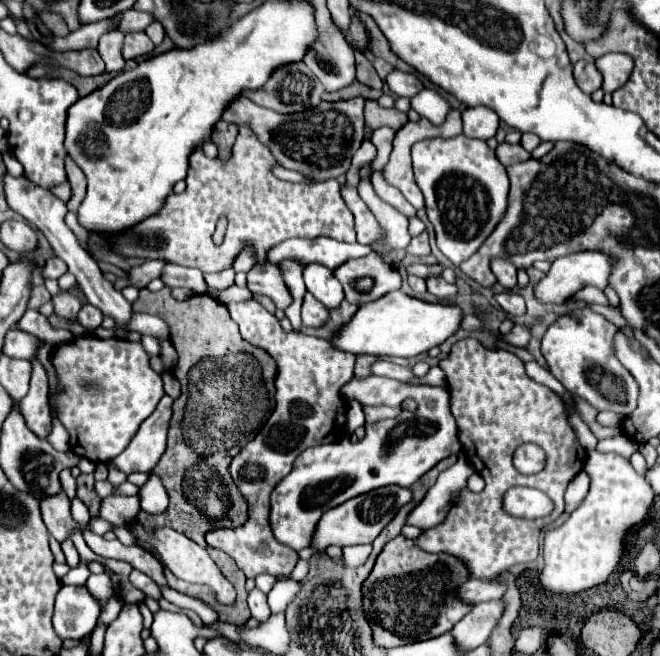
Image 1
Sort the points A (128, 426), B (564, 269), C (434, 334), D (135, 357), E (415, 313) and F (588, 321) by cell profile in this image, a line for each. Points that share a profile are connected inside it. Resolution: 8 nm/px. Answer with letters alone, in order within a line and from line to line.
A D
B
C E
F

